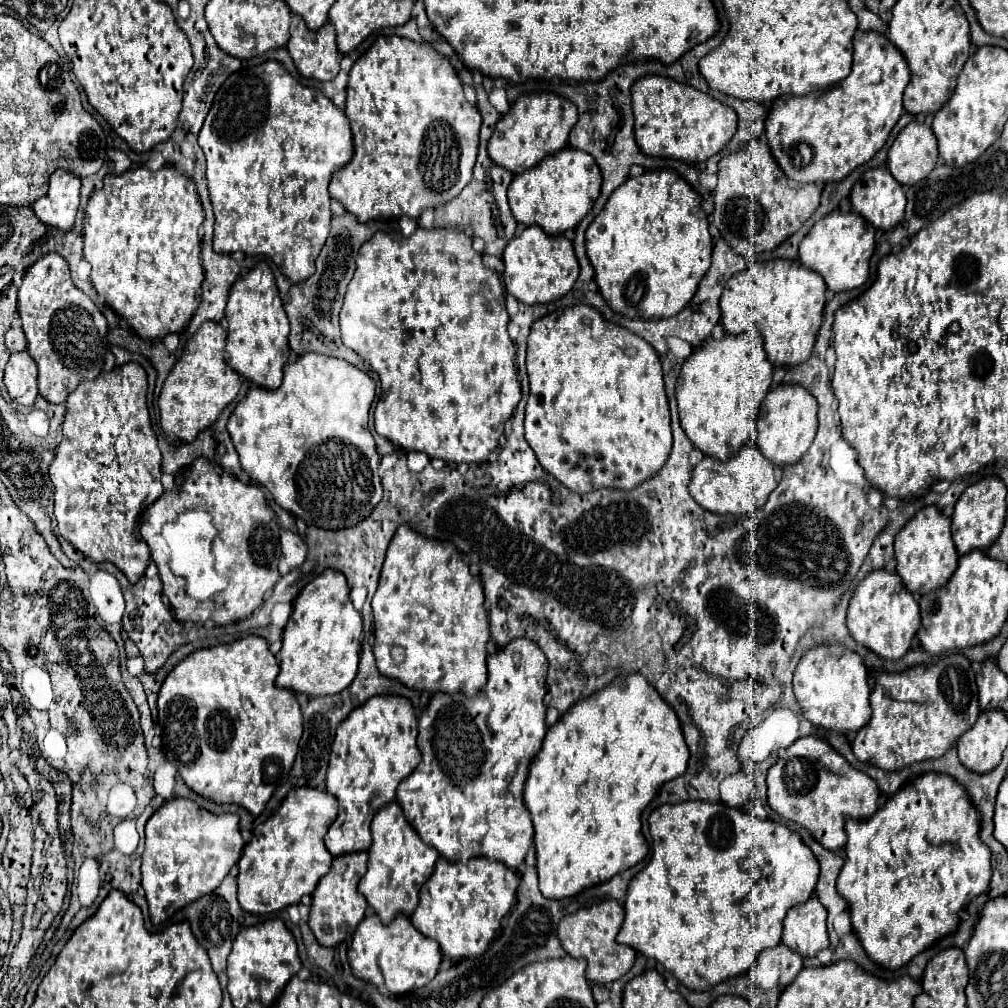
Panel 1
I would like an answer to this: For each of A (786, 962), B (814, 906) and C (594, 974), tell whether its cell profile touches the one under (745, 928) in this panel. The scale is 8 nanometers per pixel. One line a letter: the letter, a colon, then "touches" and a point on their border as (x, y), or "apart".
A: touches (759, 955)
B: touches (786, 914)
C: touches (620, 928)

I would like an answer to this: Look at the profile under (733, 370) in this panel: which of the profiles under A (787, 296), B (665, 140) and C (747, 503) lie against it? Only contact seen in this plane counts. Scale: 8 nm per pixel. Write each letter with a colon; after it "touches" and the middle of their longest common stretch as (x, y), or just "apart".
A: touches (762, 343)
B: apart
C: touches (729, 457)

